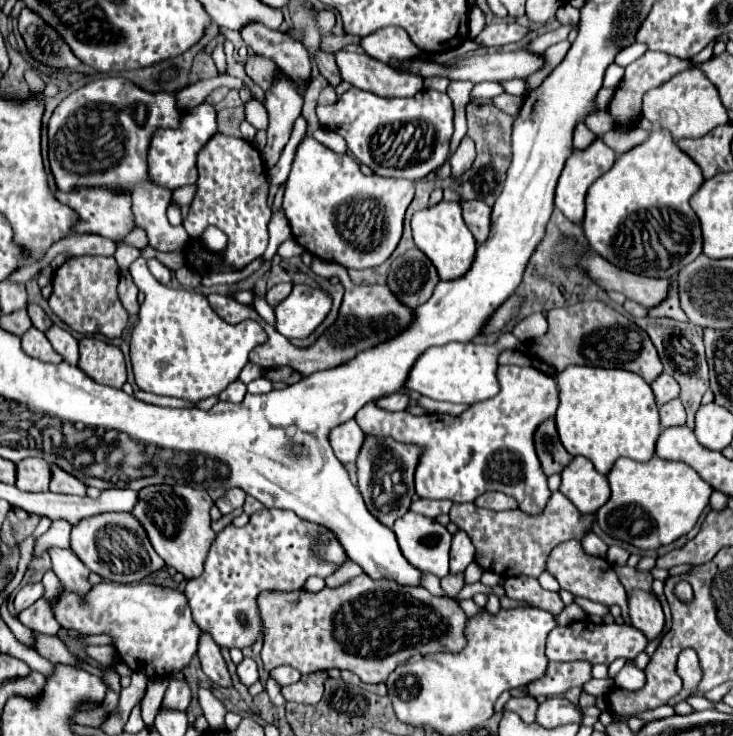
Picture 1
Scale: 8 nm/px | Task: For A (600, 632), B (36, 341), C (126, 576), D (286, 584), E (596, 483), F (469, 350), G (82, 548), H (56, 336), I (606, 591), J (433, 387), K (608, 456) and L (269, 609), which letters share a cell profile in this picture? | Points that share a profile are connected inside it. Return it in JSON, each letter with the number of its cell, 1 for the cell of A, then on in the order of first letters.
{"A":1,"B":2,"C":3,"D":4,"E":5,"F":6,"G":3,"H":7,"I":8,"J":6,"K":9,"L":10}

